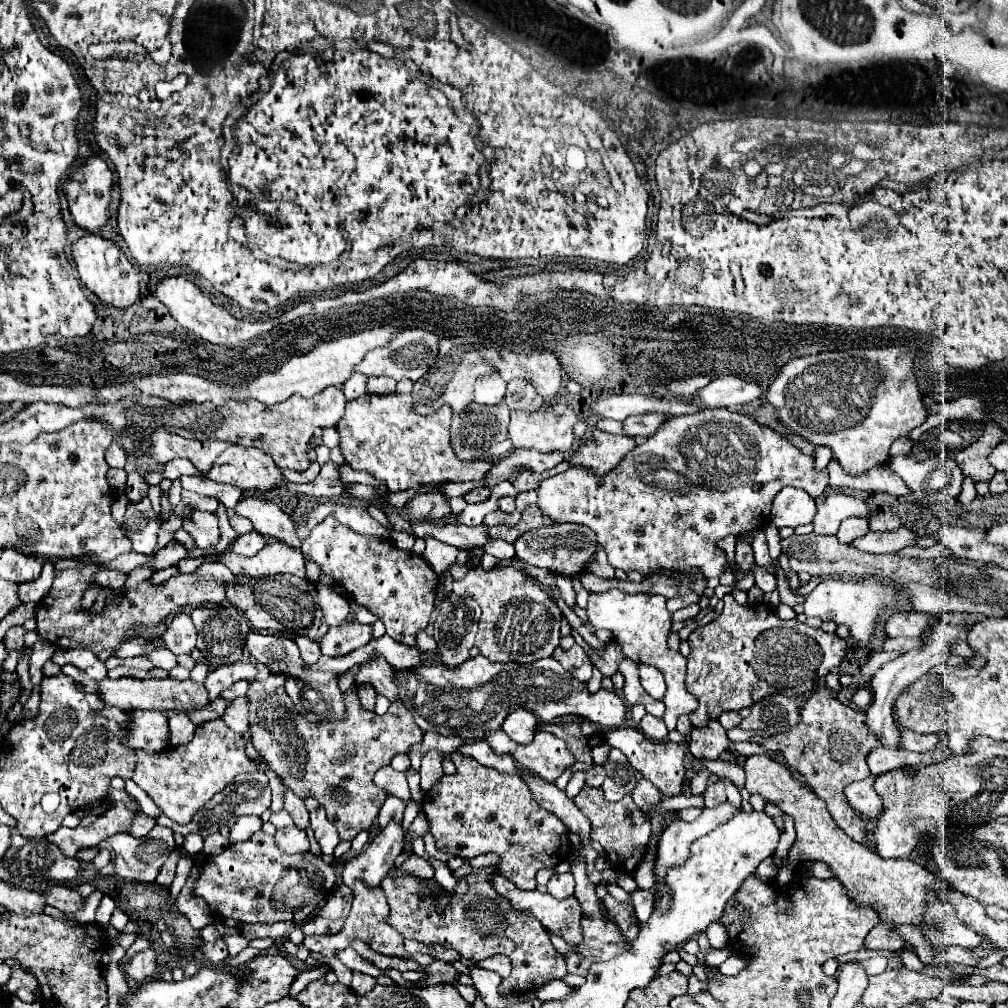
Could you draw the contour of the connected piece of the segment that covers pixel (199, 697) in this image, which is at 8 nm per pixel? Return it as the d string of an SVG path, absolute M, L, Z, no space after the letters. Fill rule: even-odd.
M121 677L117 681L103 679L97 683L101 699L107 705L119 707L119 709L147 709L147 711L197 711L209 705L207 691L201 683L195 683L191 679L187 681L175 681L175 679L135 679L135 677Z

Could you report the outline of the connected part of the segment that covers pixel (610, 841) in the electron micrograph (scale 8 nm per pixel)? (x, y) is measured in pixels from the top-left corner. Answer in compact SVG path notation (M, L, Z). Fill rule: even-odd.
M583 787L573 801L581 809L581 813L591 821L591 839L599 841L605 847L613 867L623 873L633 871L645 855L651 837L651 823L647 823L643 811L633 803L631 795L623 797L617 803L611 803L605 799L601 787Z

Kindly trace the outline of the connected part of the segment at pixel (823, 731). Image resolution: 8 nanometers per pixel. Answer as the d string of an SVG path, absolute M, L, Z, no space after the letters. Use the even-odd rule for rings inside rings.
M819 689L807 699L807 703L803 705L801 721L795 727L791 727L791 731L773 735L769 739L757 737L753 741L765 745L769 751L781 753L785 757L785 761L791 767L795 767L807 779L807 783L813 787L813 791L827 803L827 809L831 813L831 817L835 819L835 823L849 837L863 843L863 839L867 837L865 821L859 819L847 807L843 793L841 793L845 789L845 785L849 785L851 781L861 781L871 775L869 765L867 765L867 755L871 753L871 749L879 747L879 743L875 743L875 735L871 735L871 731L867 731L863 711L855 711L855 709L839 703L827 689Z

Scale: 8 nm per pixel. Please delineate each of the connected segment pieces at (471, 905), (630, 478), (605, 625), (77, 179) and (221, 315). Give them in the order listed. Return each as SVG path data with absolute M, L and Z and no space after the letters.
M489 875L461 877L457 883L457 893L449 893L451 905L445 913L437 911L435 894L424 896L430 889L419 877L385 877L381 881L381 887L391 907L391 915L387 921L405 939L417 939L421 943L441 943L445 947L457 949L469 961L481 961L495 953L505 953L511 959L513 969L511 975L503 979L501 991L513 989L515 993L527 993L567 975L565 957L553 949L549 933L543 929L543 925L535 917L515 911L503 897L499 897L489 885Z
M703 409L699 413L693 415L683 415L683 417L671 417L667 419L667 423L663 423L663 427L659 427L659 431L655 435L651 435L643 445L637 445L631 453L625 455L625 459L607 475L587 475L587 471L583 471L581 467L571 467L567 471L553 475L549 479L545 479L537 493L539 493L539 507L543 511L543 515L547 515L549 519L553 519L555 523L581 523L587 525L589 529L595 531L599 545L605 549L607 557L609 557L609 565L615 569L623 569L623 571L639 571L645 577L663 573L663 571L677 571L679 575L679 597L687 597L691 593L691 585L693 585L693 575L691 571L697 569L701 571L701 575L705 579L709 577L721 577L725 573L725 565L727 565L727 553L723 549L717 547L717 541L733 535L733 537L741 537L747 535L755 529L761 529L765 525L771 523L771 503L775 499L775 495L787 487L793 485L797 489L807 491L811 497L819 497L825 493L827 489L827 481L829 481L829 473L827 469L817 471L815 469L815 457L807 455L803 451L799 451L799 447L795 447L785 435L781 435L779 431L757 423L755 419L749 419L749 415L739 413L739 411L731 411L731 409Z
M609 589L605 593L591 593L587 615L595 629L611 629L615 633L615 641L621 645L625 657L639 665L653 665L665 675L667 693L663 697L665 715L663 721L669 731L675 729L677 719L681 715L689 714L698 707L698 700L690 694L685 686L686 658L681 657L679 651L671 651L667 647L669 635L669 611L666 607L667 599L659 594L626 593L619 589Z
M91 157L85 165L77 167L75 173L69 175L67 183L63 185L63 193L69 199L69 209L71 209L71 217L73 221L83 227L89 233L101 233L101 229L109 223L111 213L109 213L109 205L111 205L111 195L115 189L115 175L109 169L109 165L99 159L99 157Z
M169 277L169 279L163 279L157 283L157 297L161 303L165 303L173 315L173 319L197 333L203 341L209 341L209 343L215 343L215 345L225 345L225 347L237 347L241 341L249 341L257 335L257 331L261 331L261 323L255 321L255 323L249 323L249 321L243 321L243 319L237 319L233 317L223 305L217 305L213 303L201 287L197 287L195 283L187 281L185 277Z

